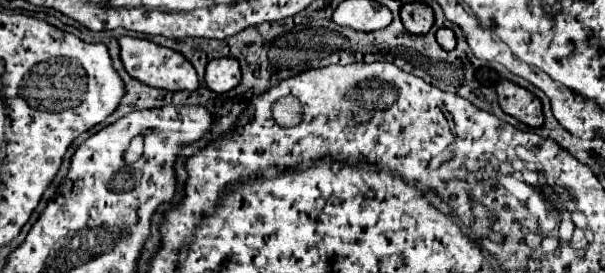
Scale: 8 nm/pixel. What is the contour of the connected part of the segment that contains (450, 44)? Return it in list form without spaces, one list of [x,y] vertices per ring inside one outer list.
[[[439,29],[437,31],[437,43],[447,51],[455,49],[455,33],[451,29]]]

